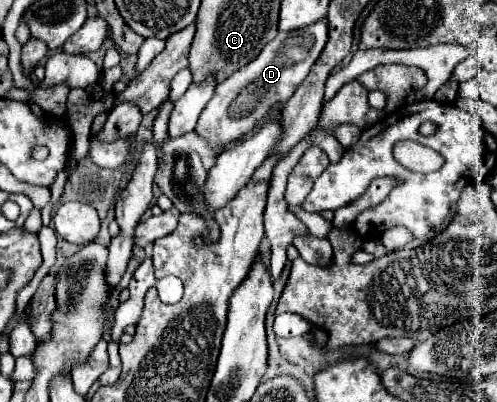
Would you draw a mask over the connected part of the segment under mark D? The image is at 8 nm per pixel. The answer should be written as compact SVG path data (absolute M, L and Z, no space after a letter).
M326 18L300 30L278 32L274 42L268 42L268 46L264 46L256 60L252 60L248 66L244 66L244 70L238 70L236 74L232 74L230 78L216 86L214 96L202 110L194 130L202 140L210 144L214 156L222 154L232 142L238 142L242 136L250 134L258 120L262 120L272 106L288 102L296 86L308 76L308 70L322 54L326 42L328 42Z

